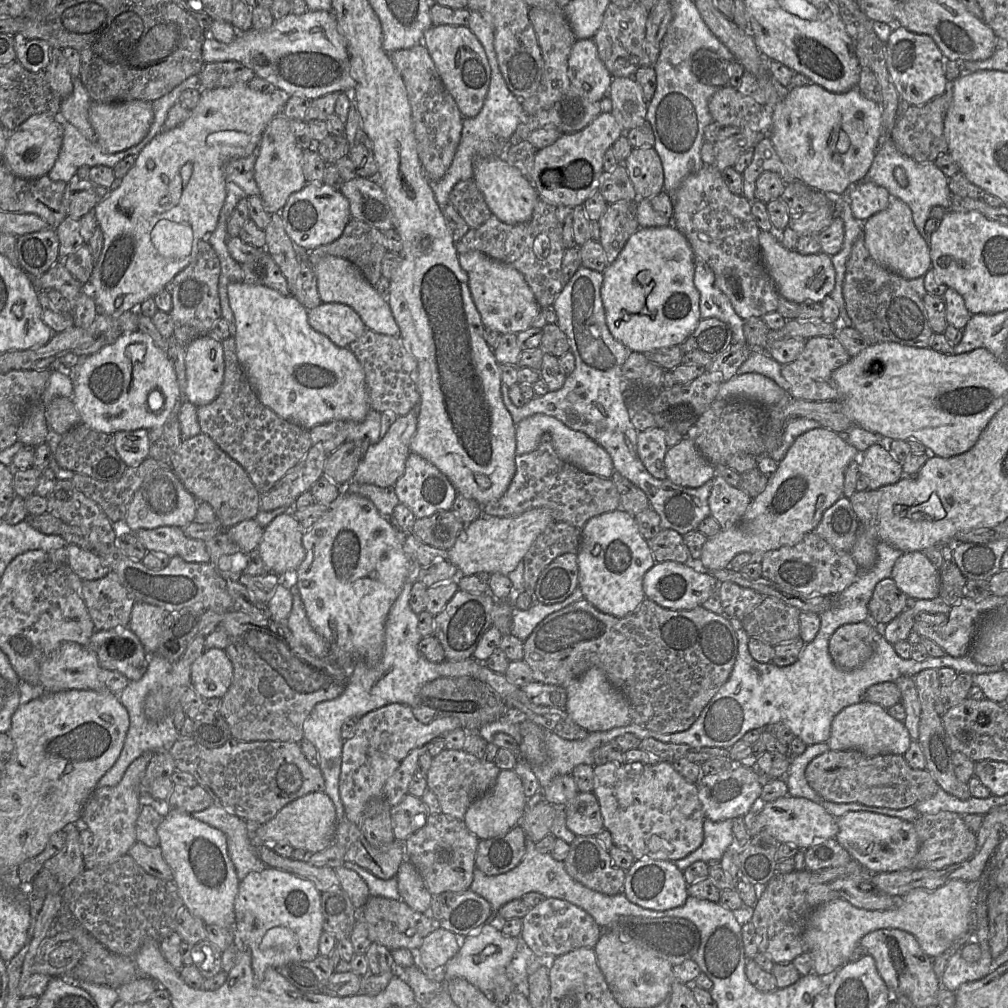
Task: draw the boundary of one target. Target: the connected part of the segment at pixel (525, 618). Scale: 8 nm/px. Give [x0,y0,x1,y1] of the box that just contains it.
[511,586,583,641]

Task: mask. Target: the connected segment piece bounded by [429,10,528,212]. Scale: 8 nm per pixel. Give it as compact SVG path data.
M472 10L470 11L468 28L479 40L486 53L491 70L490 84L479 114L473 118L463 119L461 139L449 169L440 180L429 180L435 199L442 212L450 203L449 197L453 187L459 181L473 179L474 160L477 157L504 157L506 149L511 145L509 143L511 136L518 125L528 117L520 99L509 90L500 71L494 50L494 31L491 24L478 11Z

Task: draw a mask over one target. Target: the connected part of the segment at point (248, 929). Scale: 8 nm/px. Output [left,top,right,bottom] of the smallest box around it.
[234,867,324,984]

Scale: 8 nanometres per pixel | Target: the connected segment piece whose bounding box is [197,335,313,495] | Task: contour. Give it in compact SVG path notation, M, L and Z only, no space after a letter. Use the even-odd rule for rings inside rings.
M230 335L221 343L224 356L224 376L221 390L211 403L197 406L198 422L201 432L210 436L224 452L245 469L259 494L263 495L270 491L290 469L305 457L313 445L312 440L309 430L279 417L261 403L238 360L234 336Z

